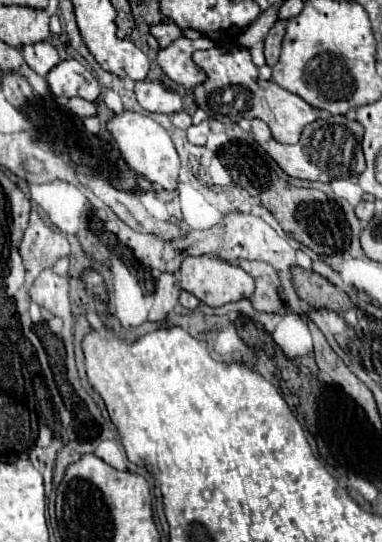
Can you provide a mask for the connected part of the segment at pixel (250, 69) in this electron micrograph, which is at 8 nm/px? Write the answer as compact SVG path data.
M211 47L207 51L195 51L193 61L207 73L207 81L193 89L193 99L197 107L201 107L211 119L219 119L225 125L235 123L239 119L251 121L259 117L269 125L275 141L295 143L299 141L301 129L321 115L321 111L313 109L301 97L285 91L273 81L261 81L247 49L223 55L217 47Z

